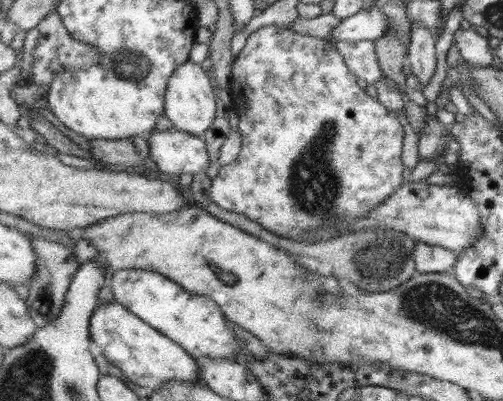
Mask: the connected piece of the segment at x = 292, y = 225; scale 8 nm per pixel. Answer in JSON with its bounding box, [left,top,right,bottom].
[207,25,404,242]

